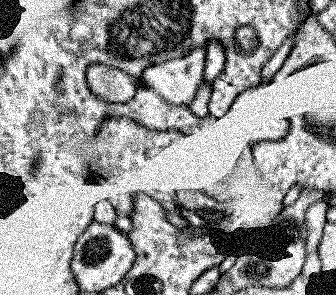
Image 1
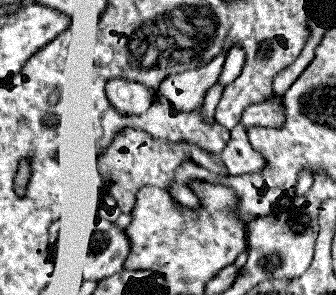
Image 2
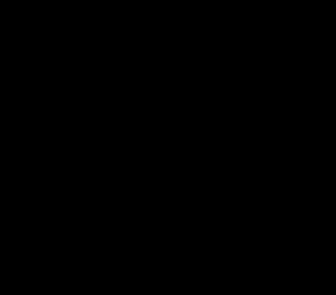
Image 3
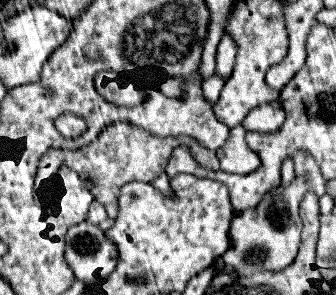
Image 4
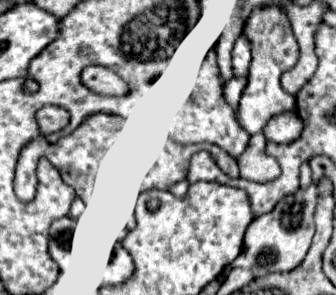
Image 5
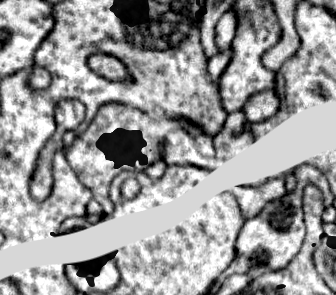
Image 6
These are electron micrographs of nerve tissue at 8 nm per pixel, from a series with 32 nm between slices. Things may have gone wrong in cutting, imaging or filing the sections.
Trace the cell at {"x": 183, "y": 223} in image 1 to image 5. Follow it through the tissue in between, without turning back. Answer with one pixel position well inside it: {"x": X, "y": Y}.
{"x": 104, "y": 144}

